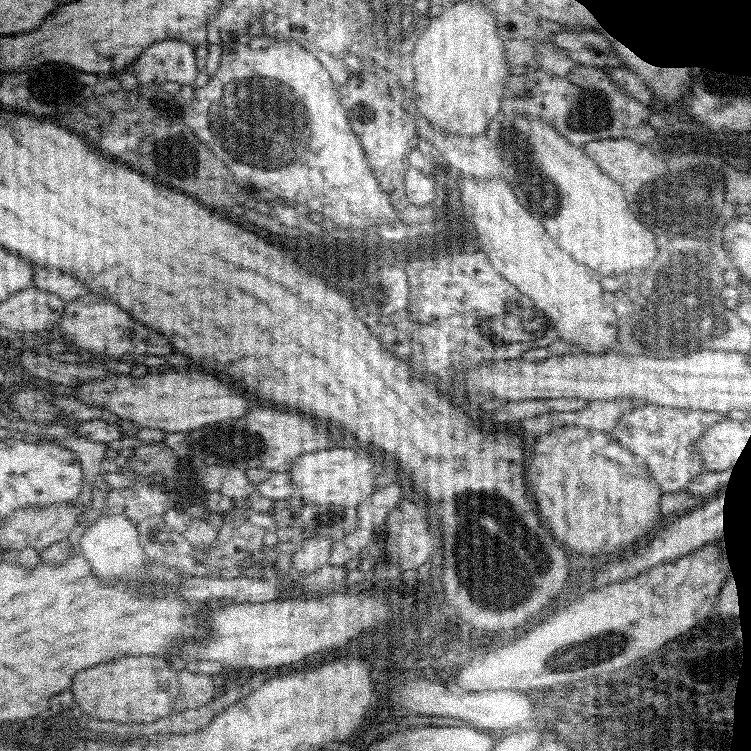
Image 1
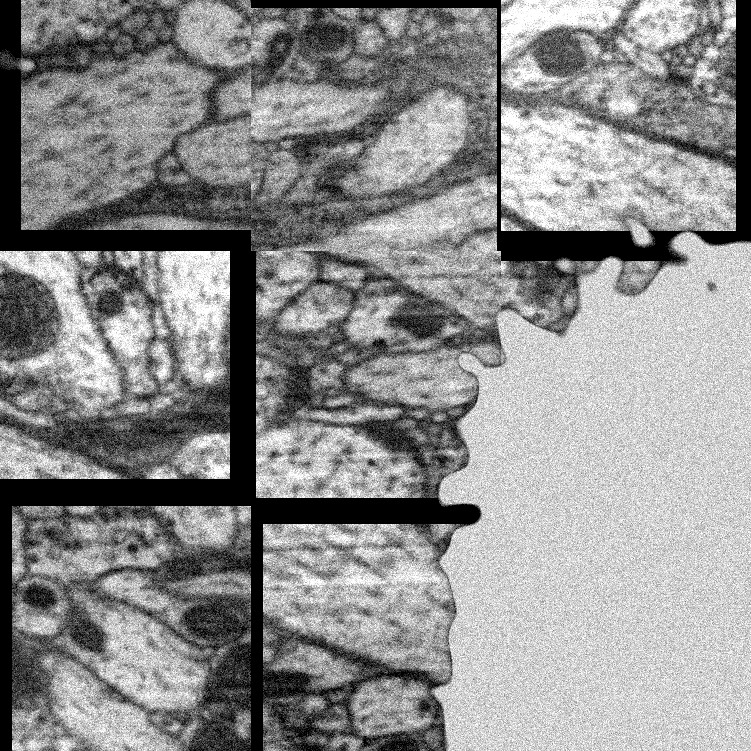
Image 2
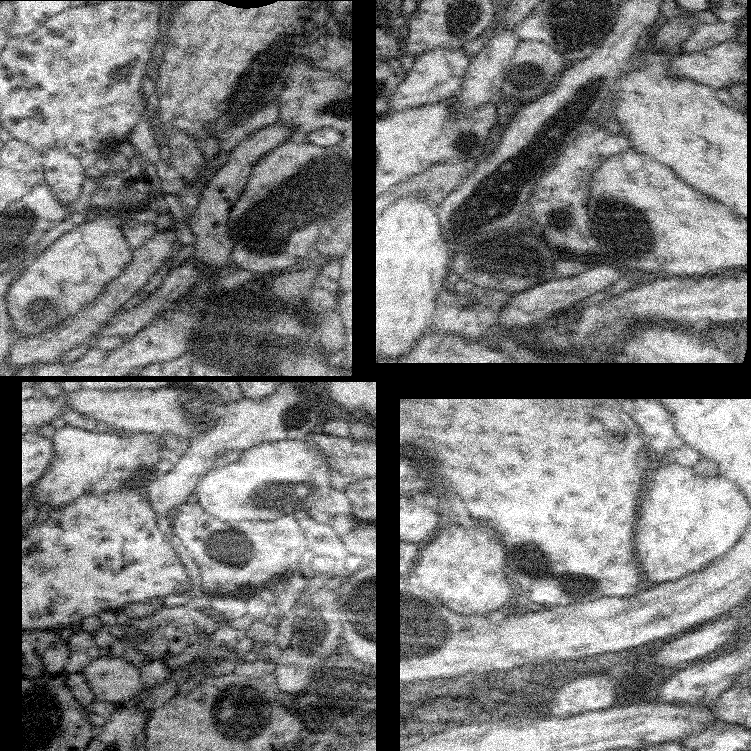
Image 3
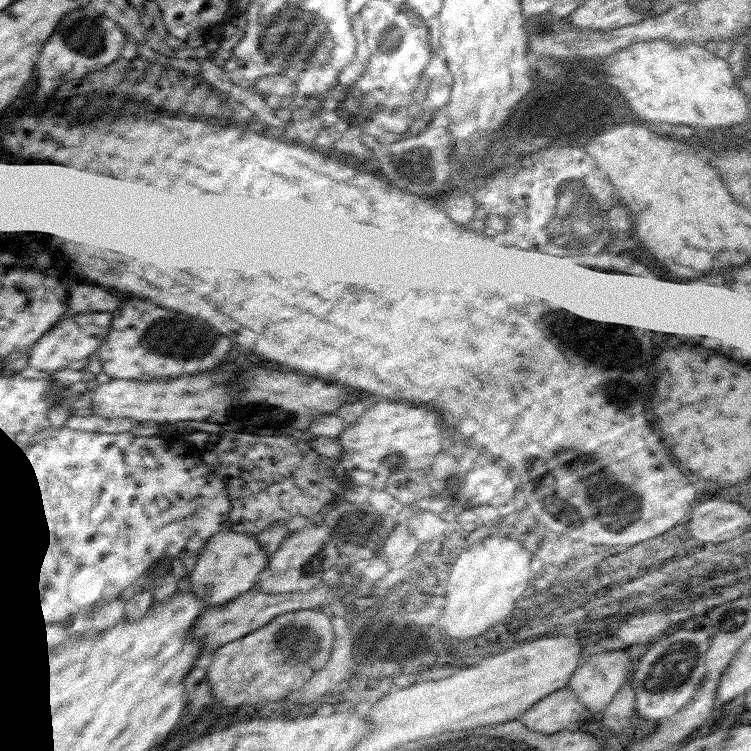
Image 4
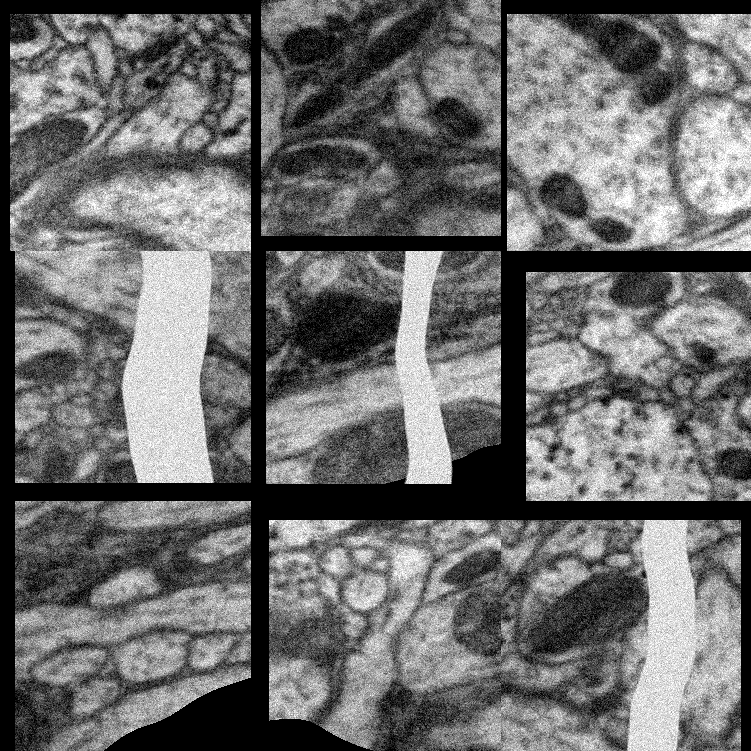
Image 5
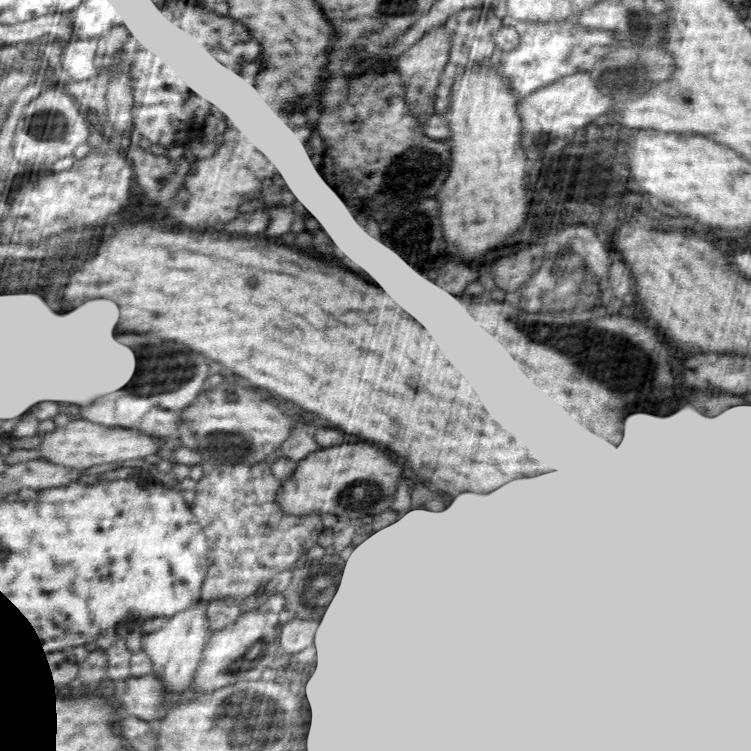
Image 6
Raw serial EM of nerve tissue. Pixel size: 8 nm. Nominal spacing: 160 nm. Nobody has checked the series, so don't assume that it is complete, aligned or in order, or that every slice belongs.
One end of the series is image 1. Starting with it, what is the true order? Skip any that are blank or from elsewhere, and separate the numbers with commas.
1, 2, 4, 6, 5, 3

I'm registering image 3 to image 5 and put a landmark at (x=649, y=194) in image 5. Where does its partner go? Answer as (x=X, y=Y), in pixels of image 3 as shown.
(x=605, y=545)

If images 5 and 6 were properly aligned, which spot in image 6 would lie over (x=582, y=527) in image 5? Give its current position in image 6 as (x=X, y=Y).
(x=392, y=92)

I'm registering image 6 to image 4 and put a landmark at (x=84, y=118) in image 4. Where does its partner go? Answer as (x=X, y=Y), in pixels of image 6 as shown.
(x=49, y=209)

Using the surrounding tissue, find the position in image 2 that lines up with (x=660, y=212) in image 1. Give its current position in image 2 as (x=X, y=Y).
(x=200, y=630)

